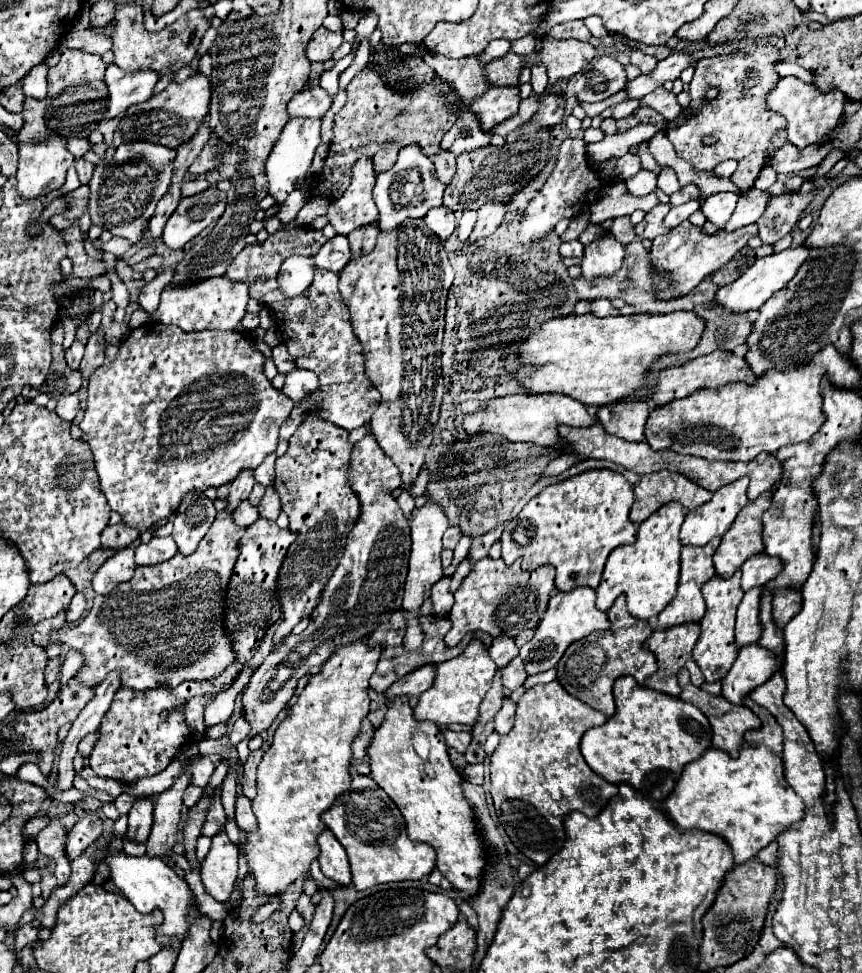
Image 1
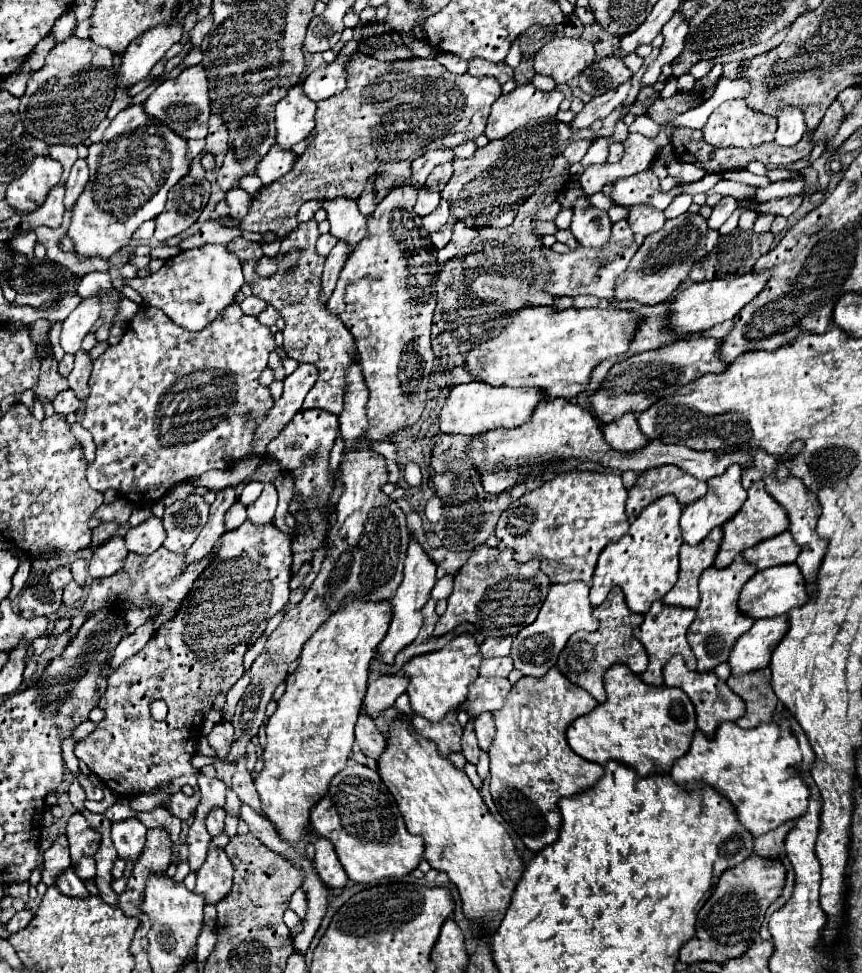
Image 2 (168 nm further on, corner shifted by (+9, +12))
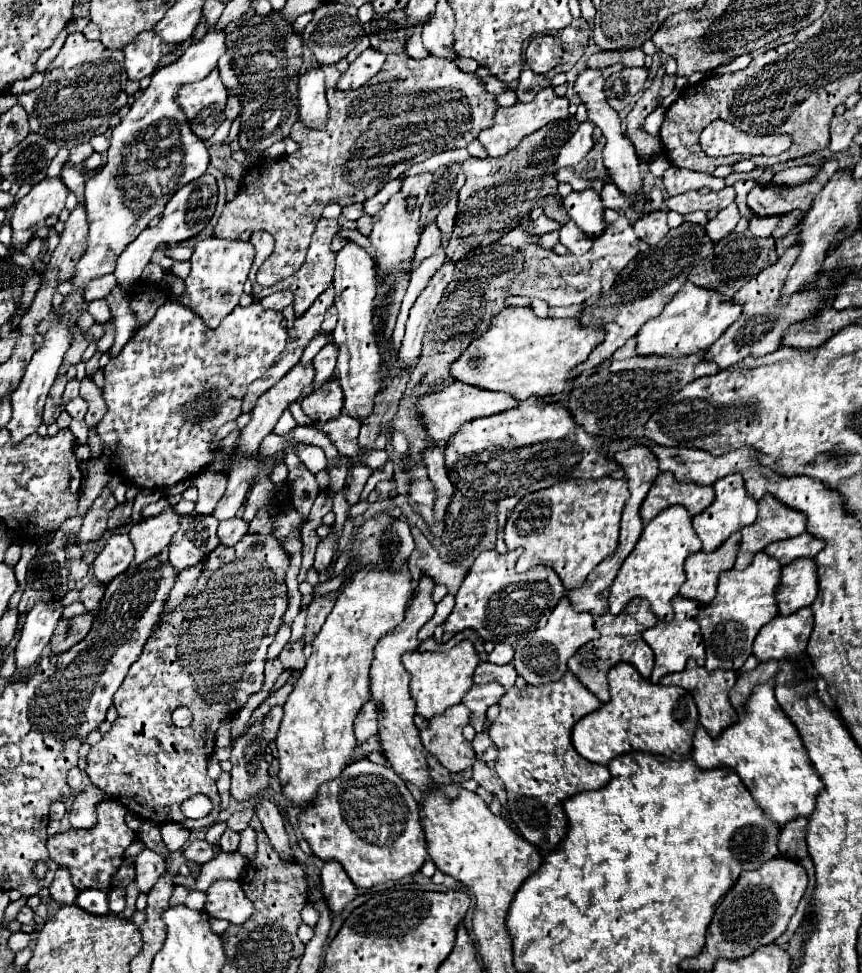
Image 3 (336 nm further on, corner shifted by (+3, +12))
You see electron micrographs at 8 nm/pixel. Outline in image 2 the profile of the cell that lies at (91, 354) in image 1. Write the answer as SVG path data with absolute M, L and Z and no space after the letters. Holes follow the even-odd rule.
M79 350L75 354L75 368L67 378L69 388L77 394L79 400L85 400L89 396L89 384L87 384L89 376L91 376L91 358L87 352Z

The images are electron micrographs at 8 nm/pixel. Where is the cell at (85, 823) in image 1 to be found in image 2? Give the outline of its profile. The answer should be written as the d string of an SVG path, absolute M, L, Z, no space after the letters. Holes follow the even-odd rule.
M59 836L53 846L45 852L45 862L43 862L43 872L41 872L41 882L47 886L55 886L55 876L63 872L63 868L71 868L69 860L69 848L67 848L67 838Z

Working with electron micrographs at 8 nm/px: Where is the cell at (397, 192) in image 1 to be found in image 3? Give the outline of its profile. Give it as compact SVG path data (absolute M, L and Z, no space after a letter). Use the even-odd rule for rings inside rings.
M429 222L425 224L423 228L423 234L421 234L421 242L417 246L417 252L415 252L415 258L421 262L425 258L429 258L441 244L441 230L437 228L435 222Z

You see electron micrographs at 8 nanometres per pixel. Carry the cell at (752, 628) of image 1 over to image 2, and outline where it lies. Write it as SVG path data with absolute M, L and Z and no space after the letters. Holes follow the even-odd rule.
M787 564L787 566L773 566L767 570L759 570L743 588L741 598L739 598L739 608L745 616L753 620L761 618L773 618L779 614L787 614L791 608L799 608L807 600L807 588L805 580L799 572L797 564Z

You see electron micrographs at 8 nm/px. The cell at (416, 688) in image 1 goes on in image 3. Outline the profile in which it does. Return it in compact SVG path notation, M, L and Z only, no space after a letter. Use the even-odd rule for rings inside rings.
M367 700L357 718L355 718L355 736L357 736L357 742L365 742L367 738L375 736L379 732L379 714L381 714L381 708L377 706L377 702L373 700Z

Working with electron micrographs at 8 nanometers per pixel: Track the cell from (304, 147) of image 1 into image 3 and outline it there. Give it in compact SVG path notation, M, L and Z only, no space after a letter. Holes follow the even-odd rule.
M309 68L299 76L299 122L305 128L325 128L329 120L329 106L325 98L325 78L319 68Z

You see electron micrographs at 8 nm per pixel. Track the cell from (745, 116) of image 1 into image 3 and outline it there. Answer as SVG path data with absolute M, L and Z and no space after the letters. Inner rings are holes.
M715 120L701 132L701 148L709 156L777 156L791 146L789 134L771 134L771 136L755 136L751 132L737 130L727 120Z

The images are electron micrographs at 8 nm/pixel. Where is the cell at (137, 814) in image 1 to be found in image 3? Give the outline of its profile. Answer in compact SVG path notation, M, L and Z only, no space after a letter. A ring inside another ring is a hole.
M147 846L135 856L133 864L135 864L135 880L141 892L149 892L153 880L157 880L157 876L161 876L161 872L165 870L165 860L161 860L161 856L149 850Z

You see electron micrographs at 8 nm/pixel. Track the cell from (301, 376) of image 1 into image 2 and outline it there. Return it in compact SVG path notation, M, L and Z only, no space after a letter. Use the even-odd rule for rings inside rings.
M299 364L299 368L283 380L285 390L283 390L281 400L273 404L271 414L267 414L265 422L261 422L259 428L255 430L251 456L263 456L267 452L269 442L279 436L279 432L285 428L287 420L291 420L291 416L301 410L301 404L309 392L309 388L315 384L317 374L319 372L313 364Z

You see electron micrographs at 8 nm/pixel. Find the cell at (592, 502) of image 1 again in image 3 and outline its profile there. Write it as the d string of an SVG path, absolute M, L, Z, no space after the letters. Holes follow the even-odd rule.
M611 476L599 480L563 480L551 488L523 496L505 524L507 548L523 548L515 566L517 572L545 564L559 574L567 590L581 588L589 572L617 550L619 522L627 498L625 480Z

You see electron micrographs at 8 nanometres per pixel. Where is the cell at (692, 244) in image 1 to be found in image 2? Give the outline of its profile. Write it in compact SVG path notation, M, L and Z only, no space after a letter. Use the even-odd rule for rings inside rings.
M685 212L673 220L667 220L659 232L645 238L637 254L631 258L627 270L615 282L615 300L637 300L639 304L667 302L677 286L687 280L691 266L713 250L717 238L719 232L709 230L707 220L701 214Z

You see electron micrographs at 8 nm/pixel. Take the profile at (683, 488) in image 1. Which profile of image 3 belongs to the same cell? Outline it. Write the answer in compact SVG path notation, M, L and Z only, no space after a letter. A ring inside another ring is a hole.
M659 472L649 494L641 504L641 518L647 524L657 512L667 506L683 504L691 516L703 512L713 502L713 486L701 486L693 482L679 482L673 472Z

